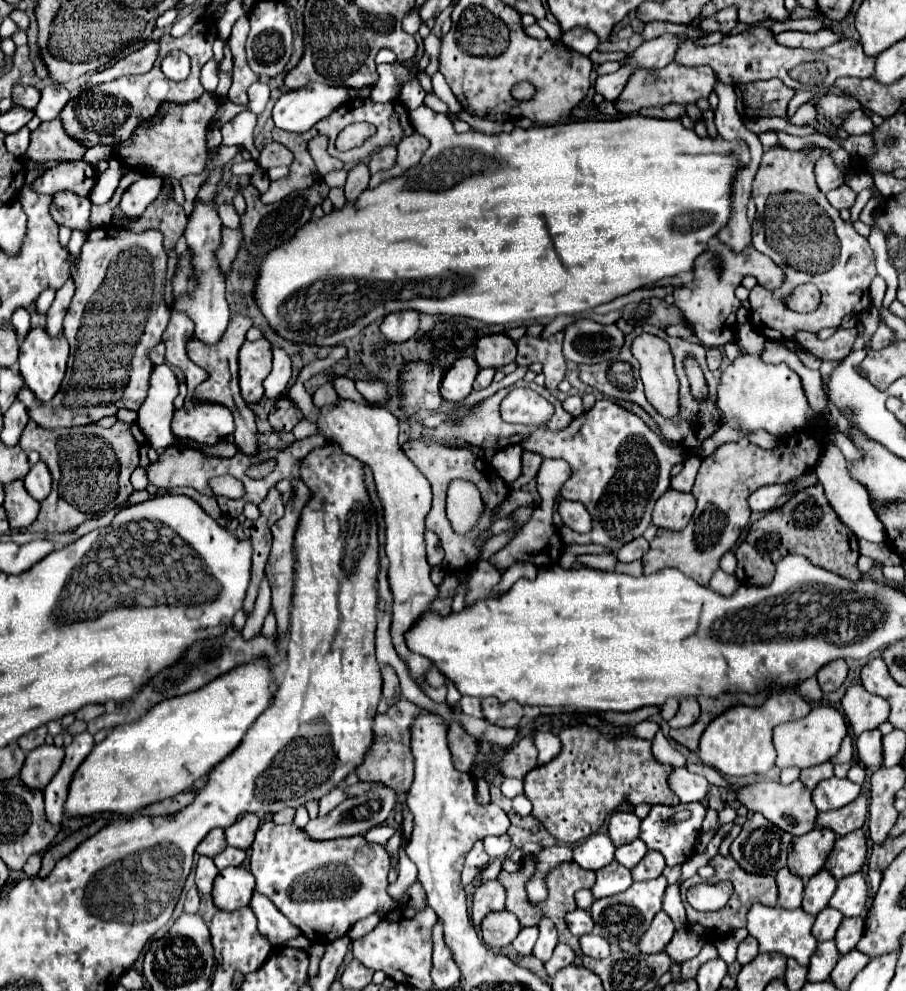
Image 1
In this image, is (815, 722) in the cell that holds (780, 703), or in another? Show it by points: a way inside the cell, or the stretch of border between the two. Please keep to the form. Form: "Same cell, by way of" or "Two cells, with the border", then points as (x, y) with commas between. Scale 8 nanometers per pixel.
Two cells, with the border (774, 768), (776, 750), (772, 741), (773, 730), (779, 724), (805, 718), (805, 716), (811, 713), (813, 704)

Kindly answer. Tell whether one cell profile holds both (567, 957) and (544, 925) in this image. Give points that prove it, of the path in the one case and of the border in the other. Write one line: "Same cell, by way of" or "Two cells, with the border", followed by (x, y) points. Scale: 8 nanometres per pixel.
Two cells, with the border (544, 963), (548, 962), (551, 959), (554, 949), (556, 949), (559, 942)

